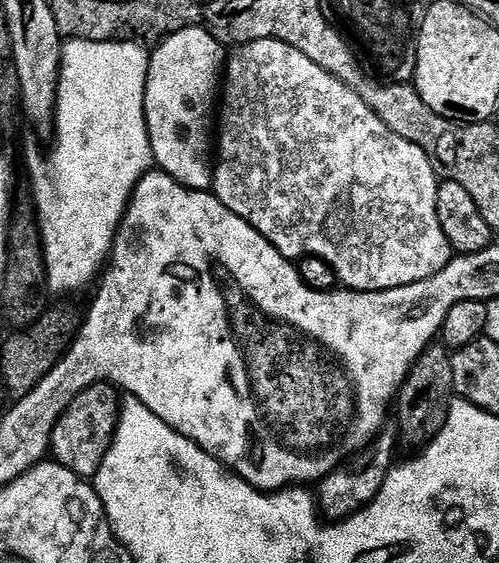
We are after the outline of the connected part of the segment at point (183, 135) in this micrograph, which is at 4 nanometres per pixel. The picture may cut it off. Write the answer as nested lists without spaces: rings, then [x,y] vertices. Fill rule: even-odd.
[[[204,26],[187,27],[183,31],[175,31],[166,36],[158,44],[156,51],[150,52],[149,58],[151,68],[147,71],[147,131],[151,134],[151,148],[154,160],[157,162],[158,168],[163,170],[169,177],[173,177],[182,187],[188,187],[191,191],[211,191],[215,181],[215,168],[213,166],[213,140],[217,135],[217,112],[221,107],[221,94],[219,95],[219,82],[223,79],[223,51],[224,44],[211,34]]]

